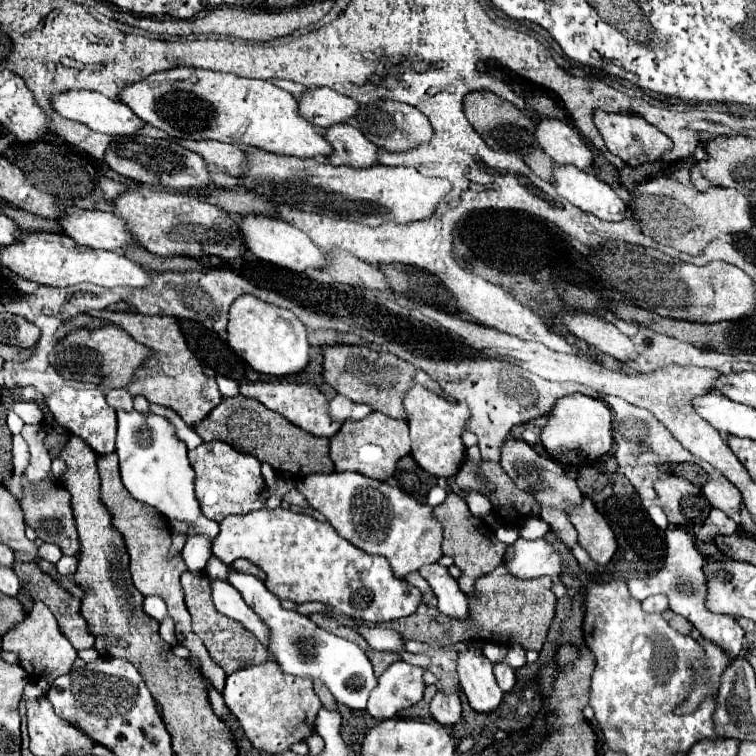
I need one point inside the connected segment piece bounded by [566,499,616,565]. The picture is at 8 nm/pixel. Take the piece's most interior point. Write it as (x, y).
(594, 534)

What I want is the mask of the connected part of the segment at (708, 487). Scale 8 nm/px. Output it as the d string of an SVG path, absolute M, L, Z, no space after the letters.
M718 475L718 479L708 477L708 481L702 485L702 493L706 495L706 499L710 501L712 507L722 509L730 517L738 515L742 497L740 497L740 491L730 481L726 481L726 477L722 477L722 475Z

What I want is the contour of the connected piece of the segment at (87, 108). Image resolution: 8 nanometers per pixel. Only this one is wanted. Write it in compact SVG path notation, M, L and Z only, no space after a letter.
M66 91L66 93L58 93L52 99L54 109L72 121L84 123L88 125L92 131L98 133L106 133L106 135L136 135L140 133L140 129L146 125L142 119L138 119L138 115L134 115L134 111L130 111L130 107L126 107L120 101L112 101L102 93L94 93L94 91Z

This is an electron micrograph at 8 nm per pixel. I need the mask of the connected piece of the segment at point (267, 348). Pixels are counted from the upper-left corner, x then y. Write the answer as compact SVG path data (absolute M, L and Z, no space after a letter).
M240 295L230 307L228 345L258 373L286 377L300 373L310 363L306 325L288 309L264 303L254 295Z

